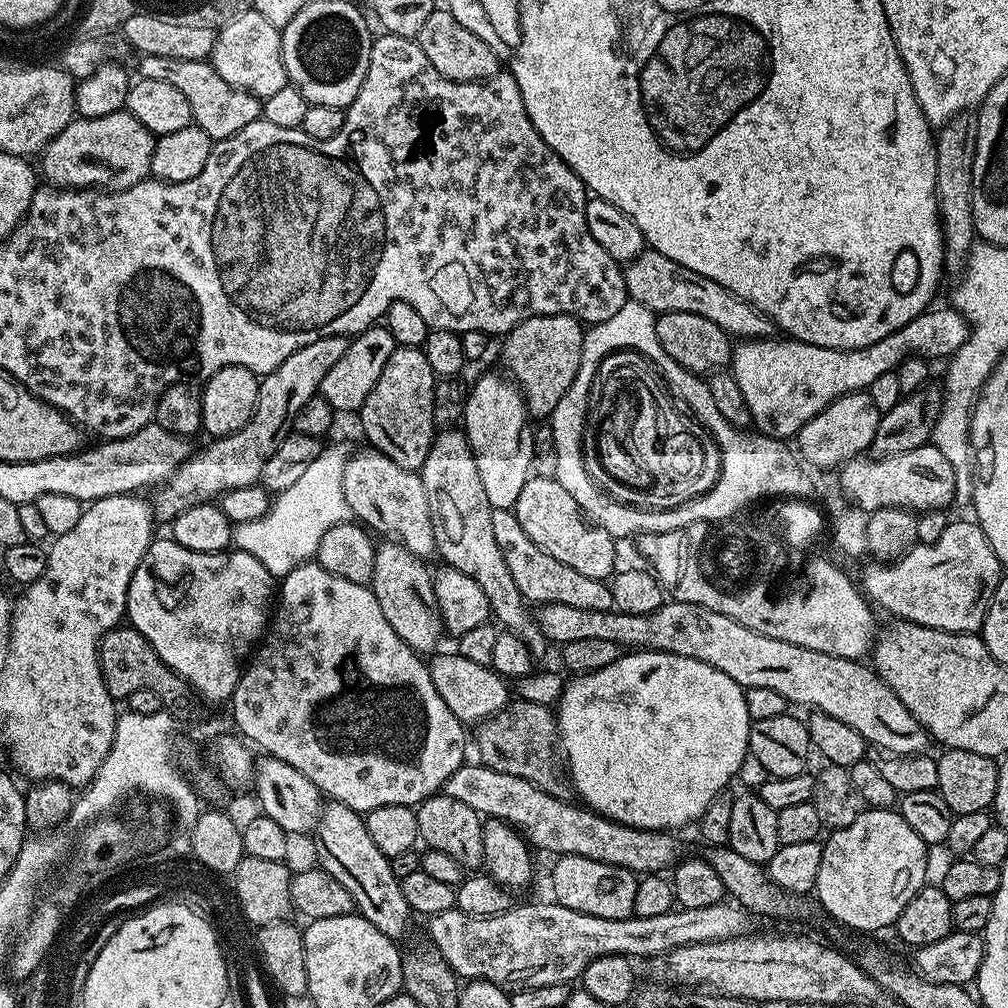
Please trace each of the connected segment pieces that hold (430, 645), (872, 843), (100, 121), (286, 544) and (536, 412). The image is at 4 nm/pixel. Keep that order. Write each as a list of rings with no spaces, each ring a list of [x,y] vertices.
[[[395,542],[381,543],[376,549],[374,578],[370,587],[374,598],[378,598],[378,606],[382,606],[386,622],[394,626],[394,634],[398,634],[398,638],[402,638],[402,642],[418,654],[432,654],[440,648],[440,639],[446,636],[446,629],[434,594],[433,573],[428,572],[424,564],[427,563],[421,557],[410,554],[406,546]]]
[[[868,808],[862,814],[858,814],[858,818],[854,818],[854,822],[850,822],[850,826],[837,828],[829,836],[832,837],[823,841],[822,862],[818,866],[818,878],[814,889],[814,896],[819,907],[823,911],[825,908],[838,923],[845,924],[846,927],[853,928],[856,932],[880,932],[883,928],[891,929],[896,923],[898,914],[902,914],[902,910],[906,910],[906,902],[910,902],[910,898],[914,898],[914,894],[918,894],[918,890],[925,887],[927,880],[924,879],[928,876],[929,845],[925,844],[922,838],[918,838],[918,834],[914,834],[914,830],[910,830],[910,826],[906,826],[906,822],[900,816],[899,811],[892,808]]]
[[[128,111],[105,114],[102,118],[74,118],[55,138],[44,147],[39,157],[39,171],[49,185],[57,188],[75,188],[77,190],[107,190],[121,192],[138,182],[149,179],[152,171],[152,155],[157,137],[152,135],[138,118]]]
[[[315,471],[301,474],[290,490],[279,493],[271,501],[262,518],[242,522],[232,529],[235,551],[258,558],[258,562],[262,562],[262,566],[266,566],[274,578],[282,578],[290,574],[290,570],[309,563],[316,555],[318,542],[322,542],[322,538],[326,538],[334,526],[347,524],[353,519],[342,482],[338,478],[327,480],[324,476],[316,475]]]
[[[554,314],[553,316],[532,316],[517,324],[503,337],[504,364],[507,375],[524,394],[524,402],[533,417],[551,417],[554,406],[570,390],[574,374],[582,362],[582,342],[586,328],[575,316]]]

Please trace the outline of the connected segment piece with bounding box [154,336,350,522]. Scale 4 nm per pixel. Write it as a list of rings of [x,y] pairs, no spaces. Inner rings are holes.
[[[331,336],[310,342],[310,346],[294,350],[294,354],[290,354],[282,366],[267,373],[260,380],[260,397],[256,400],[252,420],[234,434],[213,439],[205,452],[197,451],[189,456],[182,466],[178,466],[168,483],[155,489],[155,519],[171,522],[190,506],[215,501],[230,490],[257,483],[264,463],[293,431],[292,423],[294,418],[298,418],[298,410],[302,410],[302,406],[306,406],[306,402],[319,393],[326,370],[330,370],[330,366],[334,366],[334,362],[346,354],[349,343],[347,336]]]

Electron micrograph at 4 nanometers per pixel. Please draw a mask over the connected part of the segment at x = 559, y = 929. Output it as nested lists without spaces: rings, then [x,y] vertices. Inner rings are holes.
[[[727,899],[719,900],[714,906],[698,906],[697,908],[677,907],[666,914],[657,914],[654,918],[642,918],[630,915],[626,918],[594,918],[590,914],[582,914],[578,910],[570,910],[555,902],[549,904],[517,903],[505,912],[493,916],[471,916],[455,907],[427,921],[430,942],[446,958],[446,962],[457,977],[469,980],[485,980],[505,990],[517,988],[533,988],[534,986],[554,986],[555,984],[571,985],[572,980],[579,981],[583,977],[586,966],[594,962],[594,958],[603,956],[657,956],[663,957],[675,948],[701,944],[702,942],[718,942],[729,940],[735,936],[751,933],[753,913],[735,902]]]

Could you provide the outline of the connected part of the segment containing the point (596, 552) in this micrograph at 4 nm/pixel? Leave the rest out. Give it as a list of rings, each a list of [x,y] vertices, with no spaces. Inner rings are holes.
[[[533,475],[526,486],[522,486],[514,511],[518,526],[526,530],[526,538],[530,538],[538,550],[546,550],[550,558],[558,558],[558,562],[570,566],[570,570],[578,570],[578,574],[586,574],[586,578],[602,581],[607,581],[617,571],[618,542],[580,509],[578,502],[574,502],[563,488],[562,482]]]

